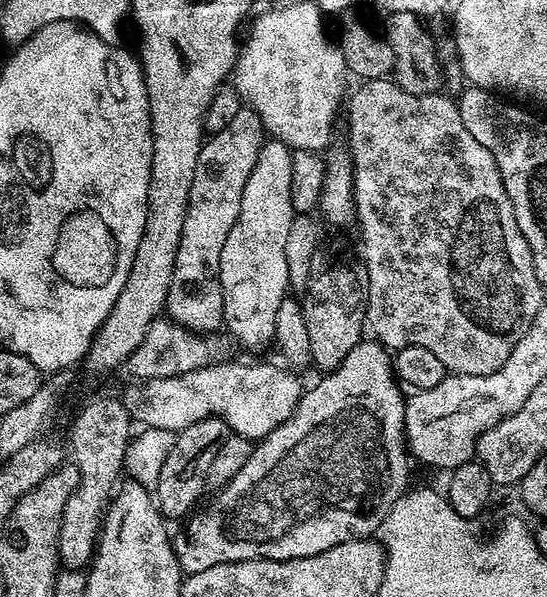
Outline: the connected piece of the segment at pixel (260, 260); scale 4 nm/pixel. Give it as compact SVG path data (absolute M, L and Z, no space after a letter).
M276 140L266 141L259 152L259 160L255 168L251 170L251 176L247 178L247 185L243 188L243 200L239 203L239 220L235 220L235 228L227 235L227 241L223 245L223 252L220 253L219 259L219 280L222 284L223 296L223 314L224 329L229 329L239 341L245 346L265 346L274 341L273 333L275 332L275 316L279 312L279 304L287 297L287 291L290 289L289 277L287 276L287 236L290 234L291 224L295 211L293 209L293 151L284 146L282 142Z

